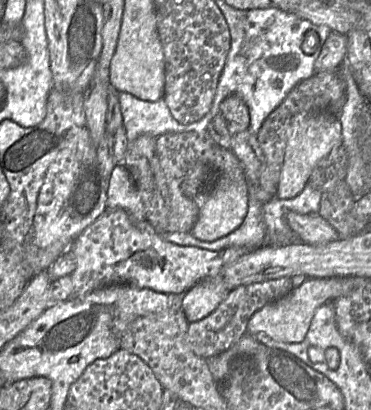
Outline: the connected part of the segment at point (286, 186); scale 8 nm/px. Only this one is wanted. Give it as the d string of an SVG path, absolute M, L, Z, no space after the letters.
M304 112L295 115L288 129L288 140L276 197L279 199L293 199L299 195L308 183L317 163L341 144L342 125L338 116L328 112Z

